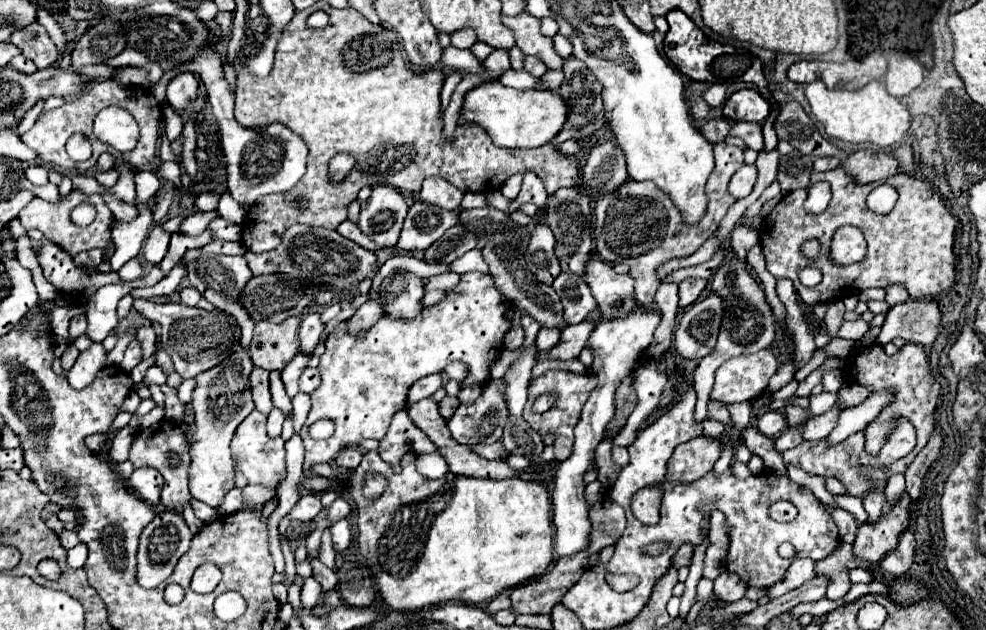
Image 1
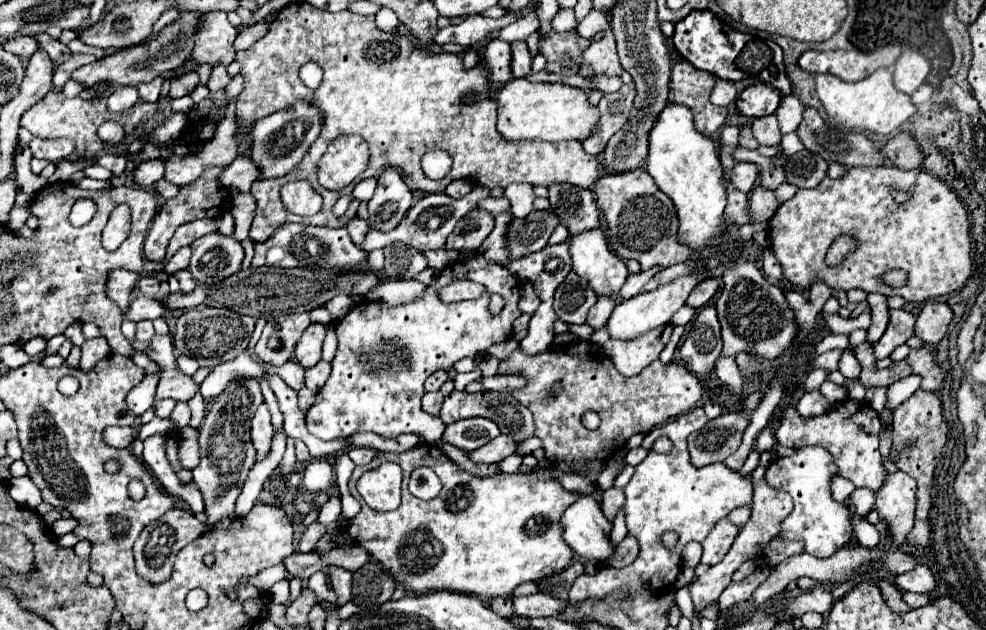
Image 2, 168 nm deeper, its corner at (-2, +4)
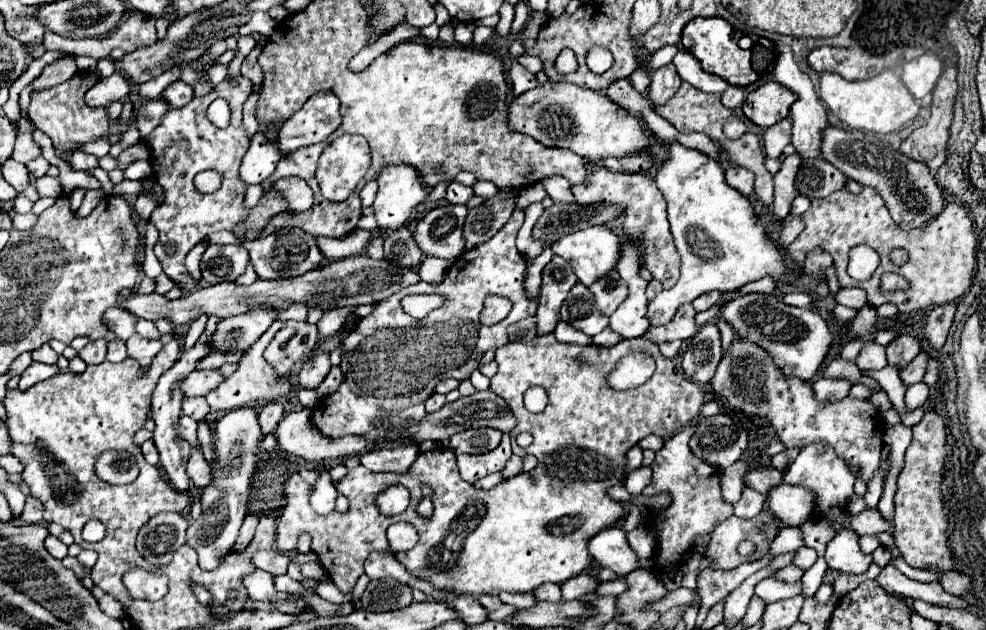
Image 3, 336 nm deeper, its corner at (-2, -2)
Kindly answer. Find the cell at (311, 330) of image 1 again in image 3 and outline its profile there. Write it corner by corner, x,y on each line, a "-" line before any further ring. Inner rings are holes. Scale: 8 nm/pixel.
315,348
299,372
299,386
301,388
317,388
317,384
321,384
323,376
327,376
329,368
331,368
329,354

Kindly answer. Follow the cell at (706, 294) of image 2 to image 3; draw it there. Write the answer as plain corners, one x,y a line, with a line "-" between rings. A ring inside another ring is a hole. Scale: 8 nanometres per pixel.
705,292
705,294
701,294
695,302
691,302
693,304
693,308
697,310
697,312
703,312
703,310
707,310
707,308
711,308
717,300
719,300
719,292

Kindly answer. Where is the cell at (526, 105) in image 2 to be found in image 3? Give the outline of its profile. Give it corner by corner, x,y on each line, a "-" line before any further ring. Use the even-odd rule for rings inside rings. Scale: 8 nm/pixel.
547,82
523,92
509,104
509,128
535,138
553,148
567,148
583,158
621,158
631,152
651,148
653,156
663,158
663,146
653,138
643,122
621,110
615,102
595,90
585,90
569,82

